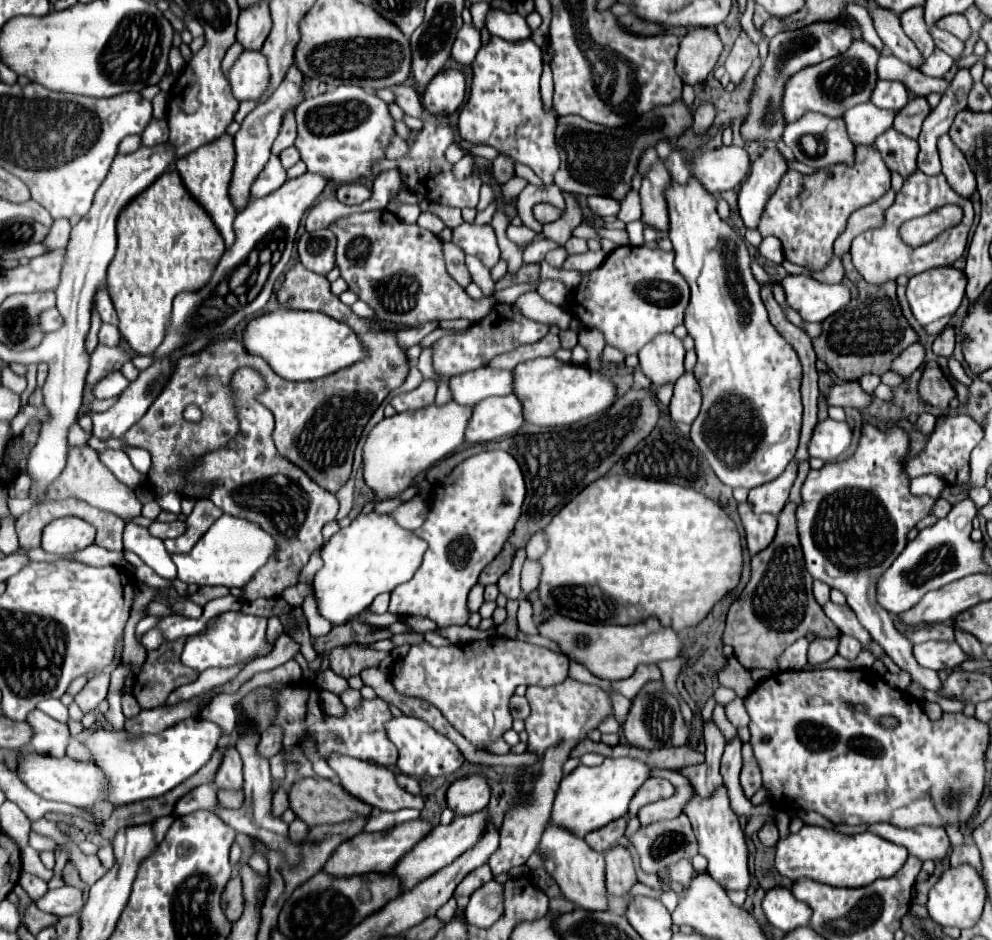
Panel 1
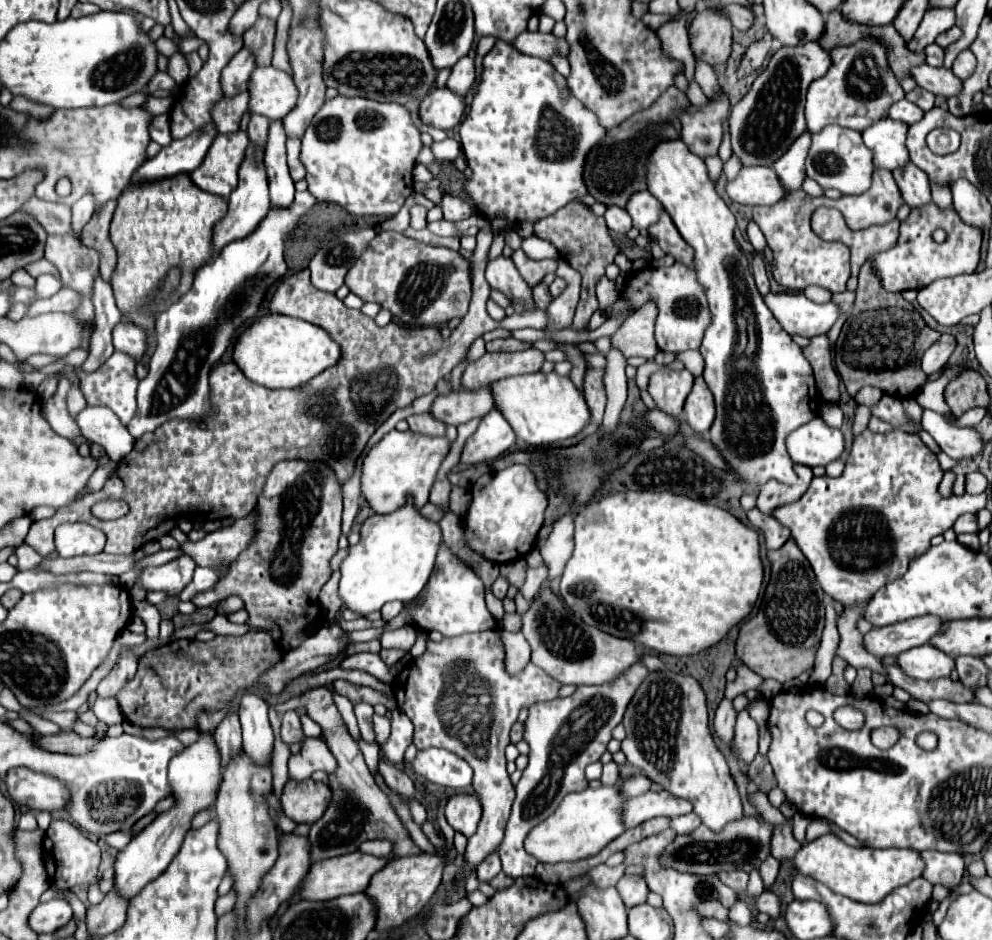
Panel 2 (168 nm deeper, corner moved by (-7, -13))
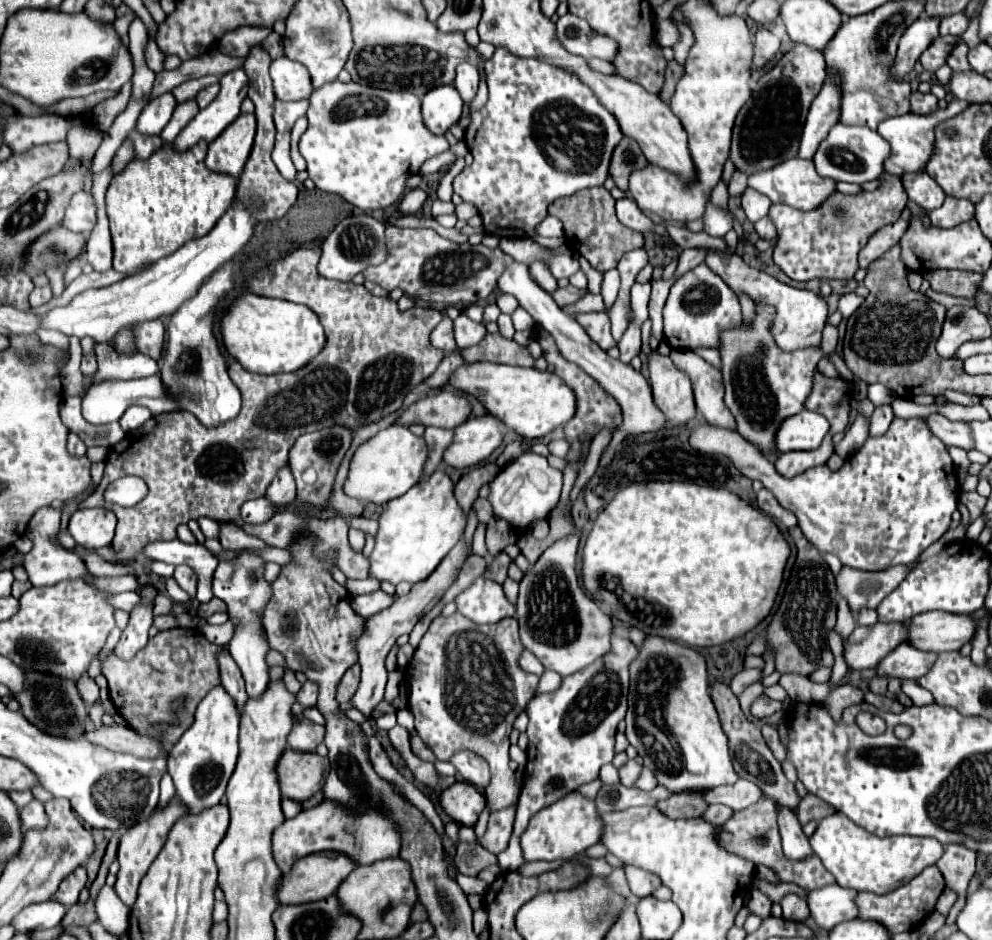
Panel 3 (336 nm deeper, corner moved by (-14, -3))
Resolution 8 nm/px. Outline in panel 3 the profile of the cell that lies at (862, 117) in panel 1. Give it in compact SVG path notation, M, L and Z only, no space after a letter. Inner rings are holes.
M954 98L948 103L945 109L938 109L936 112L932 112L932 114L926 114L926 116L920 116L920 114L910 112L910 114L894 116L894 118L888 118L888 120L880 122L878 134L882 134L888 140L890 148L892 148L892 154L890 154L890 158L884 164L886 172L892 174L892 176L898 176L898 178L902 174L906 174L906 172L922 172L926 168L932 152L934 152L934 142L936 142L934 130L936 130L936 126L942 124L944 120L948 120L948 118L959 114L969 105L966 101Z

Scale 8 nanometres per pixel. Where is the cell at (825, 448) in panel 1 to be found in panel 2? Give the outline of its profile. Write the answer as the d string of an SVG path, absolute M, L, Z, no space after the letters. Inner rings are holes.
M819 416L787 436L787 452L791 460L809 468L827 466L829 462L839 460L843 450L845 438L841 430L827 426Z

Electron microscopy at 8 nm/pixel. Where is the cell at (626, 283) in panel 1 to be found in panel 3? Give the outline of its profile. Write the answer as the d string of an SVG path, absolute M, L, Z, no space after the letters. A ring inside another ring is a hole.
M698 264L672 284L664 306L664 336L670 348L720 348L720 334L738 324L742 324L742 312L734 290L706 264Z

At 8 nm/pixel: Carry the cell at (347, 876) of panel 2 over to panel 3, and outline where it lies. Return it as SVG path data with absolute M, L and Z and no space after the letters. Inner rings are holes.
M318 852L304 856L302 860L296 860L294 868L288 874L282 874L282 884L278 886L278 904L302 904L302 902L314 902L322 900L336 892L340 882L356 868L356 864L338 852Z

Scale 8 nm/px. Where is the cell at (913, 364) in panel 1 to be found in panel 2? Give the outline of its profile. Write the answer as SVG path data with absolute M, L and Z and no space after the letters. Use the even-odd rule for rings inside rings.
M943 334L943 336L939 338L939 342L935 342L935 344L923 354L923 358L921 358L921 370L923 370L925 374L933 374L933 372L941 370L943 364L947 362L947 358L951 356L953 348L955 348L955 338L949 336L949 334Z

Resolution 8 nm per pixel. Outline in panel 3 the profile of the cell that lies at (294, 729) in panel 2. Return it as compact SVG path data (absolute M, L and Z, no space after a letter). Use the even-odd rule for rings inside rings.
M306 680L298 692L298 702L304 706L316 706L318 702L318 684L312 680Z

